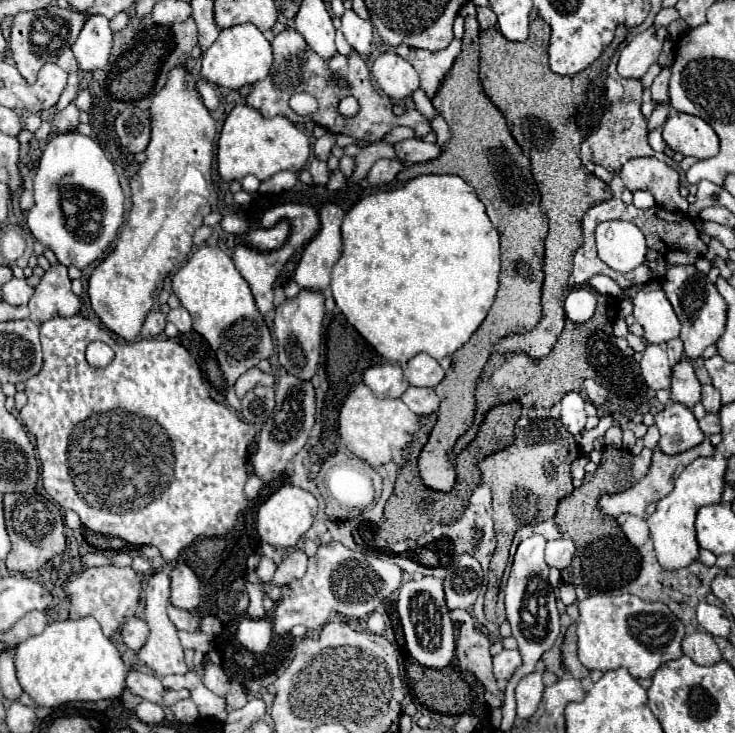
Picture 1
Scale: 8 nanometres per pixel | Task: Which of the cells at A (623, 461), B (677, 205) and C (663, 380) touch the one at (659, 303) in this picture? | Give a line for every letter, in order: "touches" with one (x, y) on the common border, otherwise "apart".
A: apart
B: apart
C: touches (655, 344)

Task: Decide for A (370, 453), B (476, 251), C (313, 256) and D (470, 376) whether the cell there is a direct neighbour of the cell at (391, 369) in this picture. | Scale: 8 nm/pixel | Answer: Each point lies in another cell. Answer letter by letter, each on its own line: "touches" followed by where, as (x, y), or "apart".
A: touches (373, 392)
B: touches (394, 364)
C: apart
D: apart

